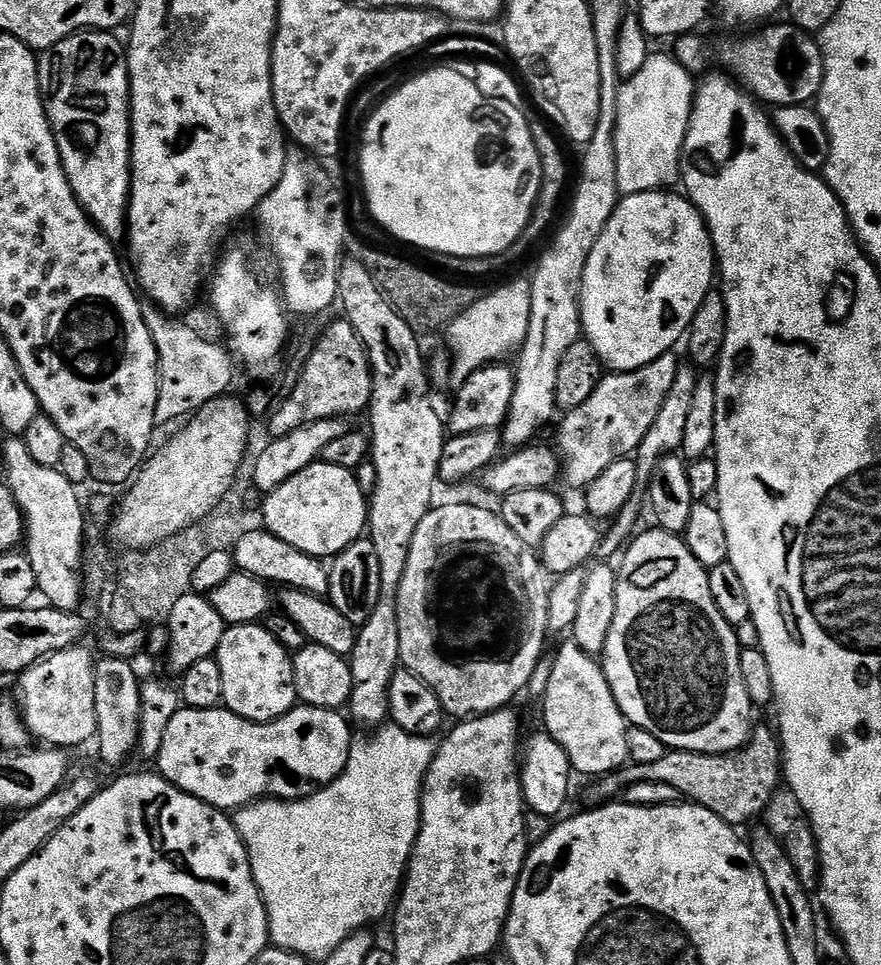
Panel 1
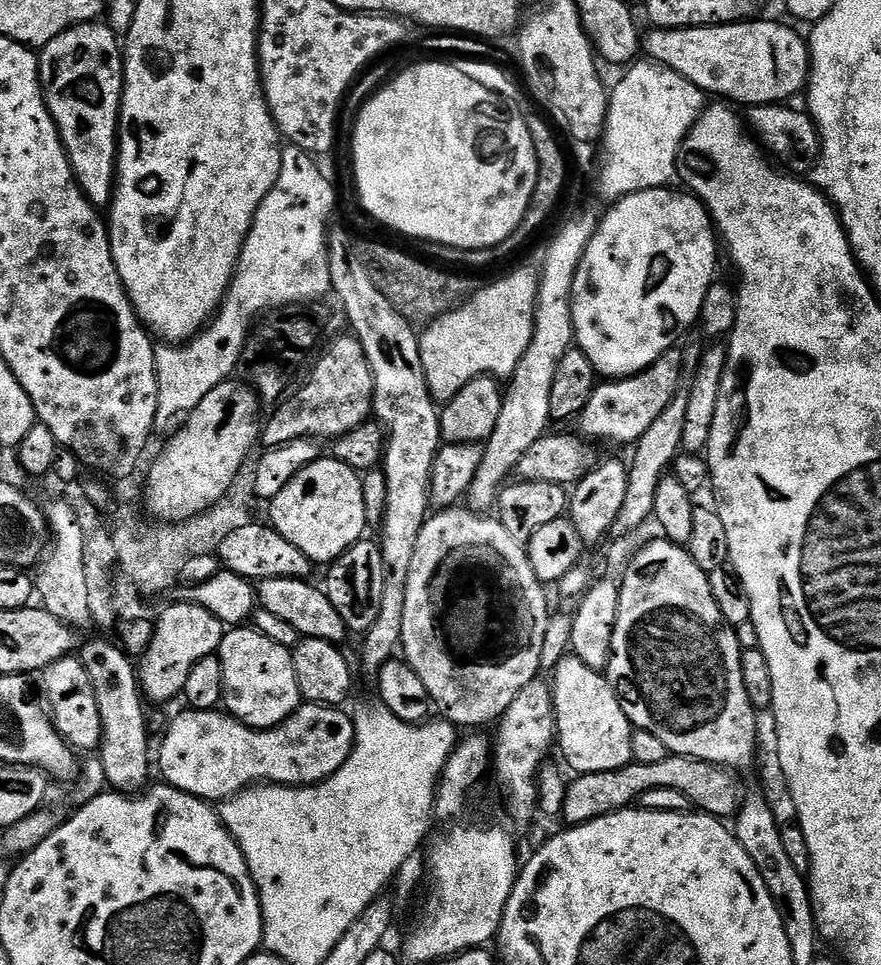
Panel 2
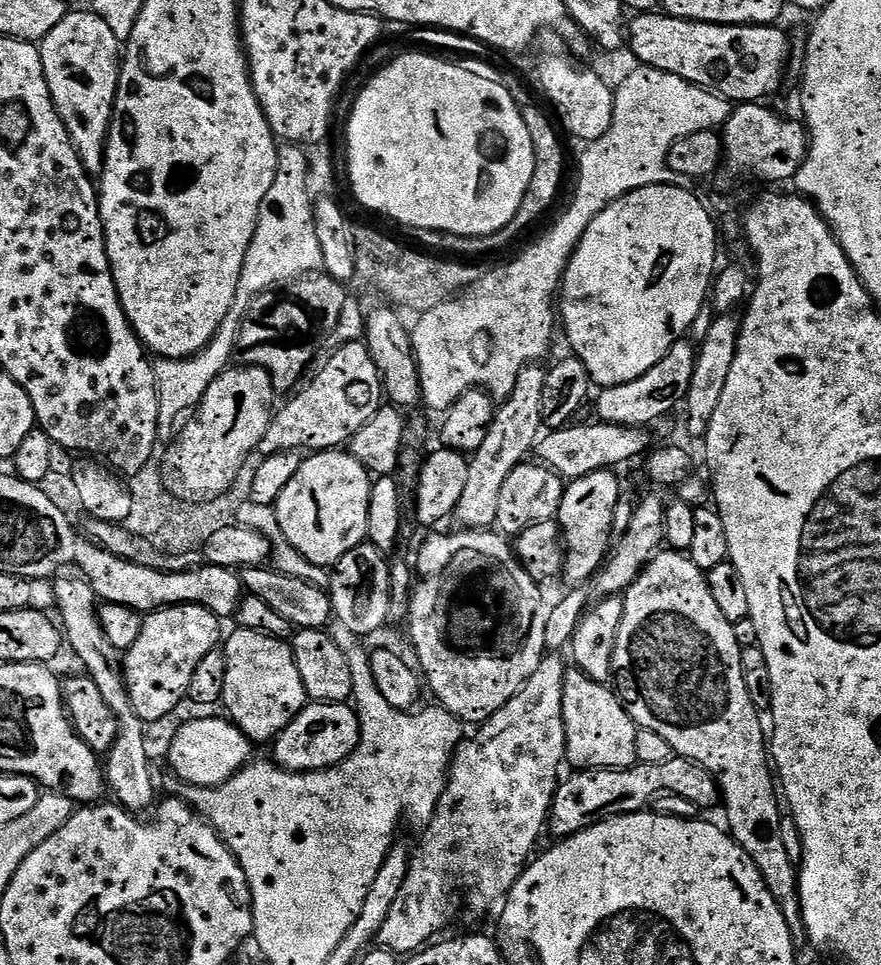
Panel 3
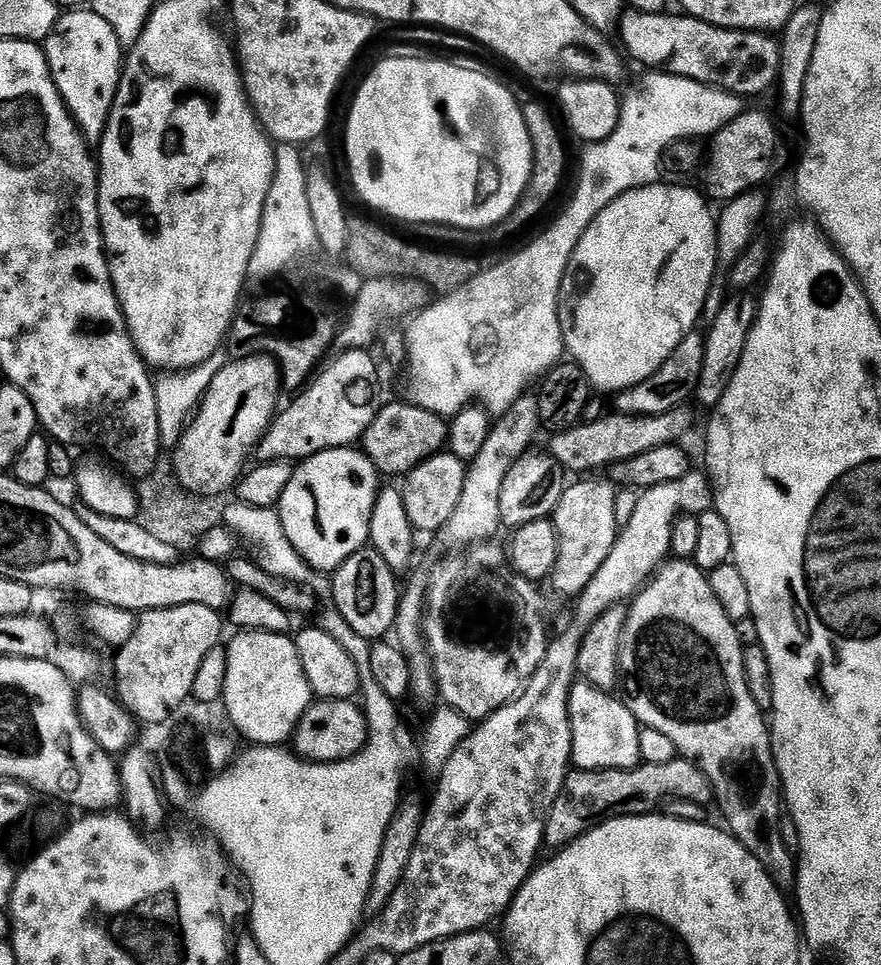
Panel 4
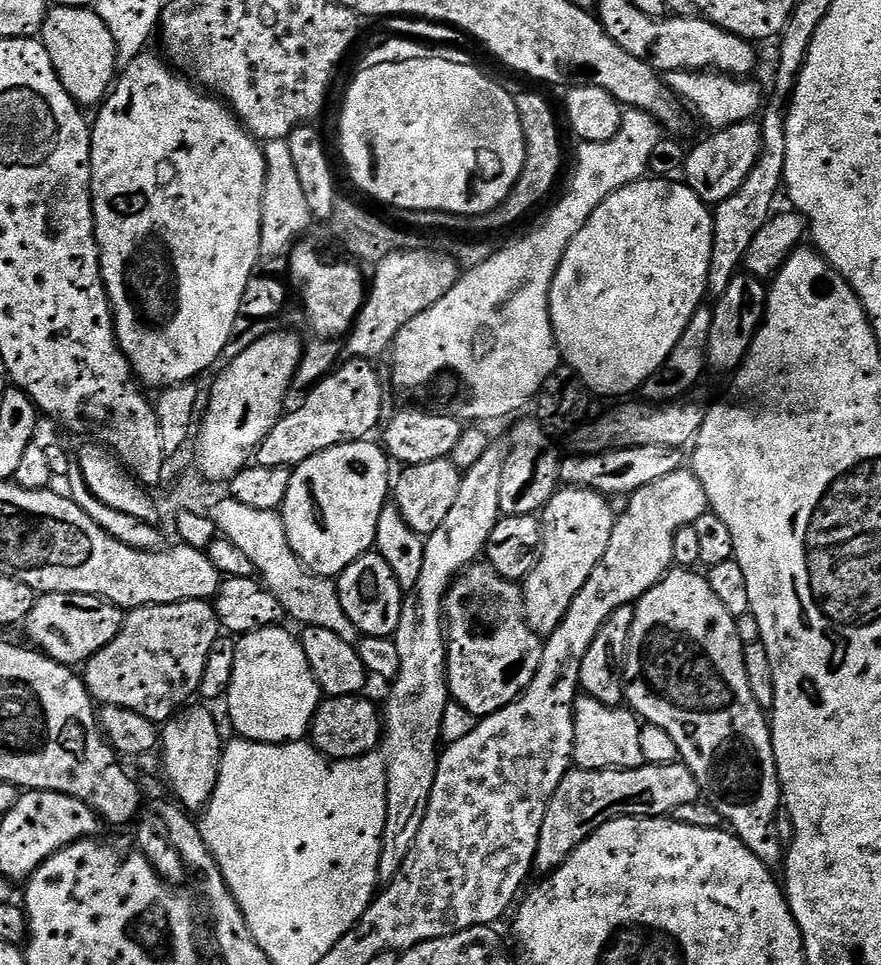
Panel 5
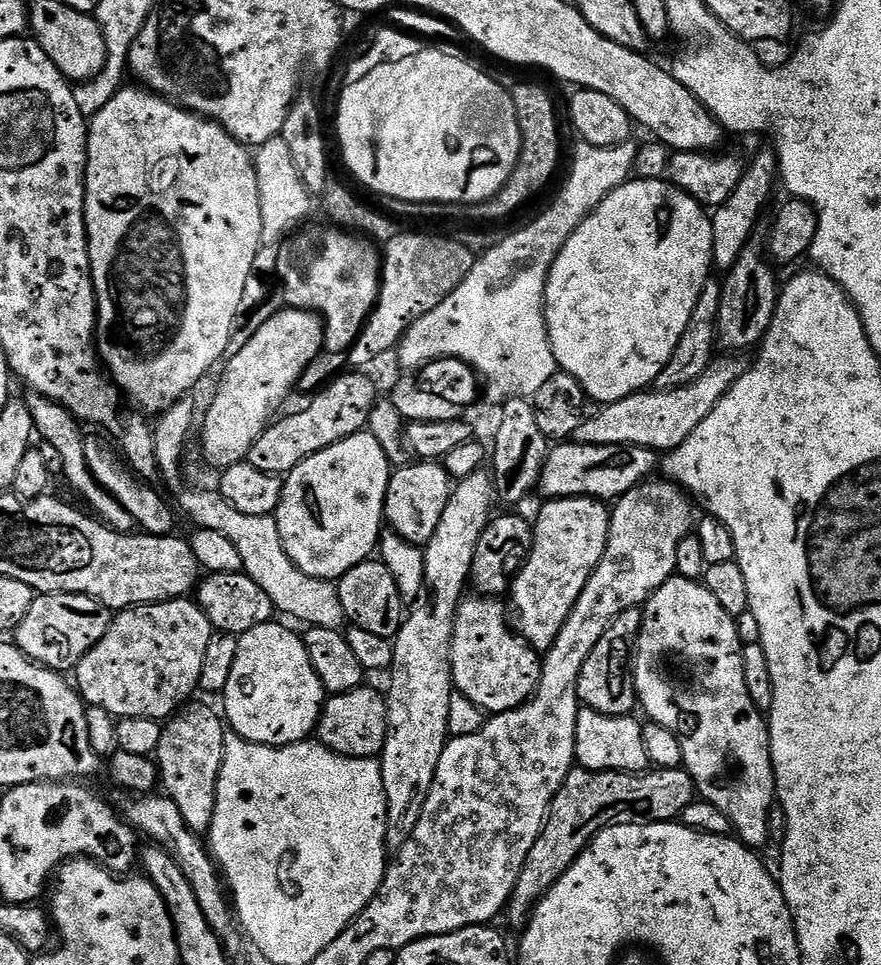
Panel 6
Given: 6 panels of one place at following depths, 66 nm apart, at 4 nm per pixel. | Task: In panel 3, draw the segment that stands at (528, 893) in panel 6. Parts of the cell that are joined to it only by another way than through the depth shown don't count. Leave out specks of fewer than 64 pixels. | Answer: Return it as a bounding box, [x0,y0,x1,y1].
[547,758,721,838]

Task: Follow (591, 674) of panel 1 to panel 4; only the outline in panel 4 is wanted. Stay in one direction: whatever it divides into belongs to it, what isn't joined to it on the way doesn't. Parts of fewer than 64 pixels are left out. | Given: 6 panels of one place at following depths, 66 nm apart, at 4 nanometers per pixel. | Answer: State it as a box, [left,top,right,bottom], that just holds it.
[568,684,641,772]

